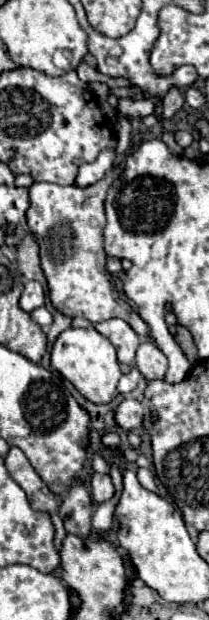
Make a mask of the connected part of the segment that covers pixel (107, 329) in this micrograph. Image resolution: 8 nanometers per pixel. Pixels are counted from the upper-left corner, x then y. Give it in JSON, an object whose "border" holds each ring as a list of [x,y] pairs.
{"border":[[[123,319],[101,321],[101,323],[95,325],[95,329],[113,343],[113,347],[117,349],[119,363],[125,363],[125,365],[133,367],[135,351],[137,351],[139,343],[141,343],[141,337]]]}

